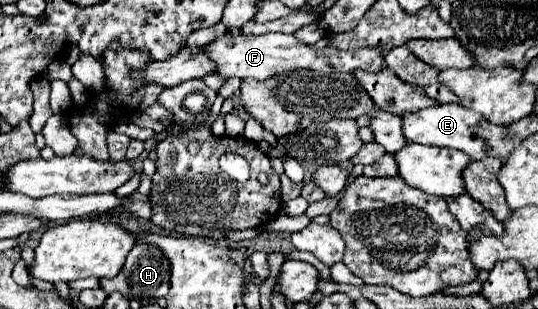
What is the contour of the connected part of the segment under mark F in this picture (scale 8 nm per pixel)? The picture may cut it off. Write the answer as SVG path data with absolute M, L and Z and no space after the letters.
M265 34L265 36L221 36L207 46L201 48L207 58L215 64L215 74L223 78L255 78L265 80L269 76L275 76L283 70L295 70L295 68L311 68L311 70L337 70L337 72L351 72L355 68L377 72L385 68L385 62L381 54L375 52L375 48L359 48L353 52L341 52L337 48L309 48L307 44L299 42L291 34Z

